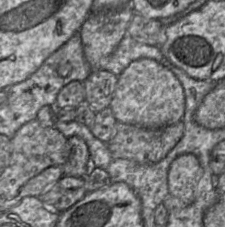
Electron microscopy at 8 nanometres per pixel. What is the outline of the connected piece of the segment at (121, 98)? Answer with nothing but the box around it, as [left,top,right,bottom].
[110,59,185,129]

